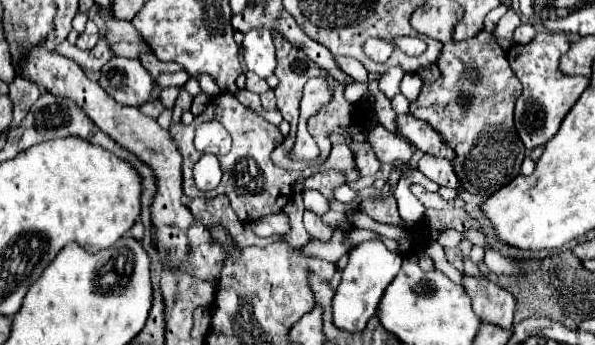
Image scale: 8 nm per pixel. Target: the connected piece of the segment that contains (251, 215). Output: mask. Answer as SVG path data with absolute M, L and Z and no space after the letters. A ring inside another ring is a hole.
M220 93L216 97L210 99L206 111L202 115L198 115L188 127L186 125L172 125L170 129L176 137L176 141L180 143L180 151L182 151L182 173L184 173L184 195L188 199L194 199L194 197L216 197L220 193L226 193L230 203L232 203L232 209L236 211L238 219L248 223L248 221L256 221L258 217L262 215L274 215L274 213L280 213L288 199L292 197L292 183L296 183L296 175L290 175L288 171L276 167L272 161L270 161L270 153L274 151L274 147L278 145L278 139L282 139L282 133L278 131L278 127L274 127L272 123L268 123L262 115L258 115L256 111L252 111L250 107L242 105L234 95L230 93ZM204 121L220 121L226 131L232 135L232 149L230 149L230 155L226 155L226 159L222 157L220 159L220 167L222 167L222 181L218 185L218 189L214 191L200 191L196 185L194 185L193 179L193 167L196 161L200 158L200 153L194 149L194 129L198 123L204 123Z

